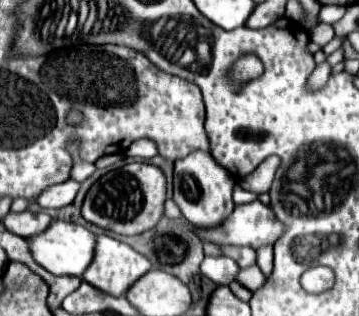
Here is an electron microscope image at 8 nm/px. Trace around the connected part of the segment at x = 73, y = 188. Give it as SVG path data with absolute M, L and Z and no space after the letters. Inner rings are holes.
M69 179L65 183L59 183L59 185L51 185L49 189L45 189L39 197L39 205L41 207L53 207L53 209L61 209L65 205L71 205L77 191L79 191L81 183L75 181L75 179Z

